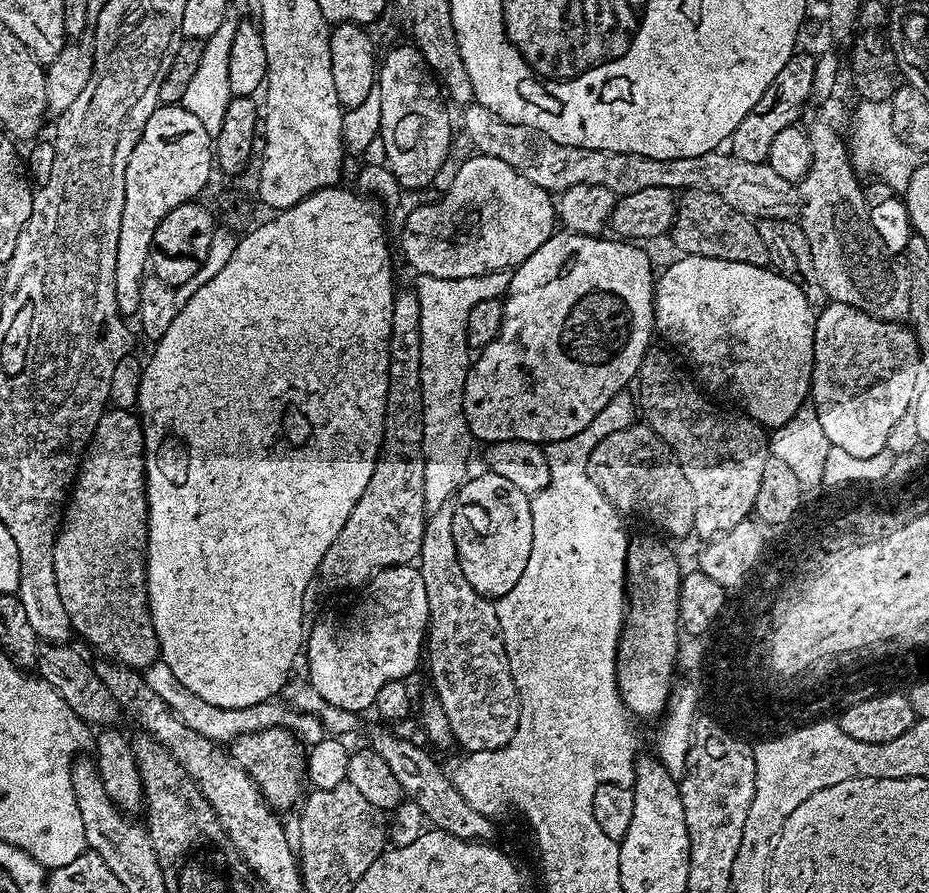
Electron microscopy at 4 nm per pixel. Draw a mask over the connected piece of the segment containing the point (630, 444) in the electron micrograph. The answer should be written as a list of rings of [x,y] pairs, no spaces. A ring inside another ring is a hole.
[[[633,422],[629,428],[606,434],[606,438],[590,450],[586,479],[602,490],[621,517],[636,515],[672,536],[693,531],[694,494],[690,494],[690,484],[668,445],[647,423]]]

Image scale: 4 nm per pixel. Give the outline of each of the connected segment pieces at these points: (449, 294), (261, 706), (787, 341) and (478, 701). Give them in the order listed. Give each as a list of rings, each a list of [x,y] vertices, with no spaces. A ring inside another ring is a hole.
[[[508,270],[502,272],[488,272],[484,276],[471,276],[470,278],[462,278],[461,280],[439,280],[433,276],[420,276],[417,281],[416,288],[420,291],[420,296],[418,295],[418,335],[420,338],[420,347],[418,349],[418,372],[453,372],[458,366],[452,363],[452,352],[444,352],[444,348],[448,348],[448,344],[458,344],[462,336],[461,328],[464,320],[470,314],[470,310],[474,306],[478,306],[478,302],[482,302],[483,300],[494,300],[503,297],[505,293],[507,293],[508,284],[512,281],[512,272]]]
[[[157,660],[146,670],[145,683],[150,686],[158,698],[169,708],[170,712],[198,736],[206,737],[213,744],[230,744],[246,733],[261,732],[264,729],[280,728],[292,725],[297,713],[289,705],[282,705],[278,700],[256,703],[254,706],[242,708],[220,708],[203,703],[197,696],[189,696],[174,678],[173,672],[163,661]]]
[[[684,256],[677,264],[672,264],[660,276],[660,281],[655,281],[654,295],[650,300],[650,308],[654,313],[654,328],[660,331],[660,336],[669,344],[667,347],[681,361],[685,360],[690,367],[696,368],[695,379],[708,388],[724,388],[724,392],[732,400],[737,400],[745,408],[747,415],[755,420],[757,425],[779,426],[794,415],[802,406],[802,400],[796,397],[796,391],[807,393],[810,388],[810,361],[812,359],[812,325],[814,312],[808,309],[805,298],[800,294],[800,288],[795,279],[781,274],[779,271],[767,272],[767,267],[758,264],[739,264],[738,262],[726,262],[714,258],[702,258],[701,256]]]
[[[447,502],[435,512],[427,514],[418,557],[422,586],[426,586],[428,603],[426,660],[428,656],[428,672],[432,675],[431,691],[446,712],[446,722],[450,724],[453,741],[457,745],[461,744],[465,753],[496,752],[499,748],[505,748],[516,733],[520,698],[516,694],[516,683],[508,665],[496,605],[489,597],[479,596],[470,586],[470,582],[466,582],[460,555],[456,553],[456,545],[452,543],[452,510],[453,505]]]

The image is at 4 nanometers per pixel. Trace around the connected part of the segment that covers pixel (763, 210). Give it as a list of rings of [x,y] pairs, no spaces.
[[[475,102],[463,105],[459,112],[459,131],[460,128],[464,131],[465,138],[476,147],[473,149],[479,155],[498,158],[498,162],[506,162],[506,166],[518,170],[518,174],[522,174],[522,178],[530,178],[530,182],[534,182],[534,186],[542,186],[547,192],[553,194],[559,194],[566,191],[570,186],[578,186],[579,184],[602,186],[614,193],[617,198],[626,194],[638,194],[638,190],[651,190],[654,186],[673,190],[697,188],[698,190],[718,194],[726,206],[741,212],[743,216],[756,220],[790,220],[798,212],[800,194],[797,185],[793,181],[781,178],[766,162],[763,164],[742,162],[741,160],[735,160],[730,154],[724,153],[723,156],[723,151],[720,150],[698,154],[694,158],[659,160],[658,158],[646,158],[638,152],[607,152],[601,148],[575,148],[574,146],[558,144],[549,139],[548,136],[542,135],[541,132],[535,132],[532,128],[503,120],[500,116],[493,115],[488,108],[484,108]]]

